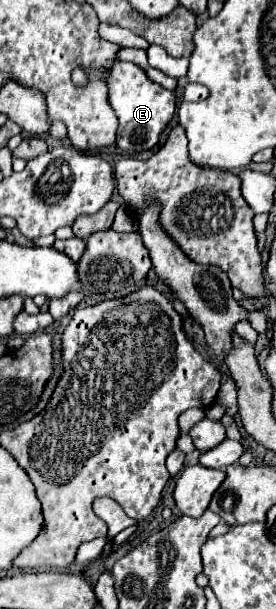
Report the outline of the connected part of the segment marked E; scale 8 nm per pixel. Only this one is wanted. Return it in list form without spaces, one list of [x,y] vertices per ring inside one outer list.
[[[116,59],[112,67],[106,71],[106,87],[108,87],[108,103],[116,111],[120,121],[116,145],[128,153],[152,149],[160,141],[162,131],[166,129],[168,121],[174,115],[176,109],[174,93],[150,81],[144,69],[140,69],[136,63],[120,59]]]

